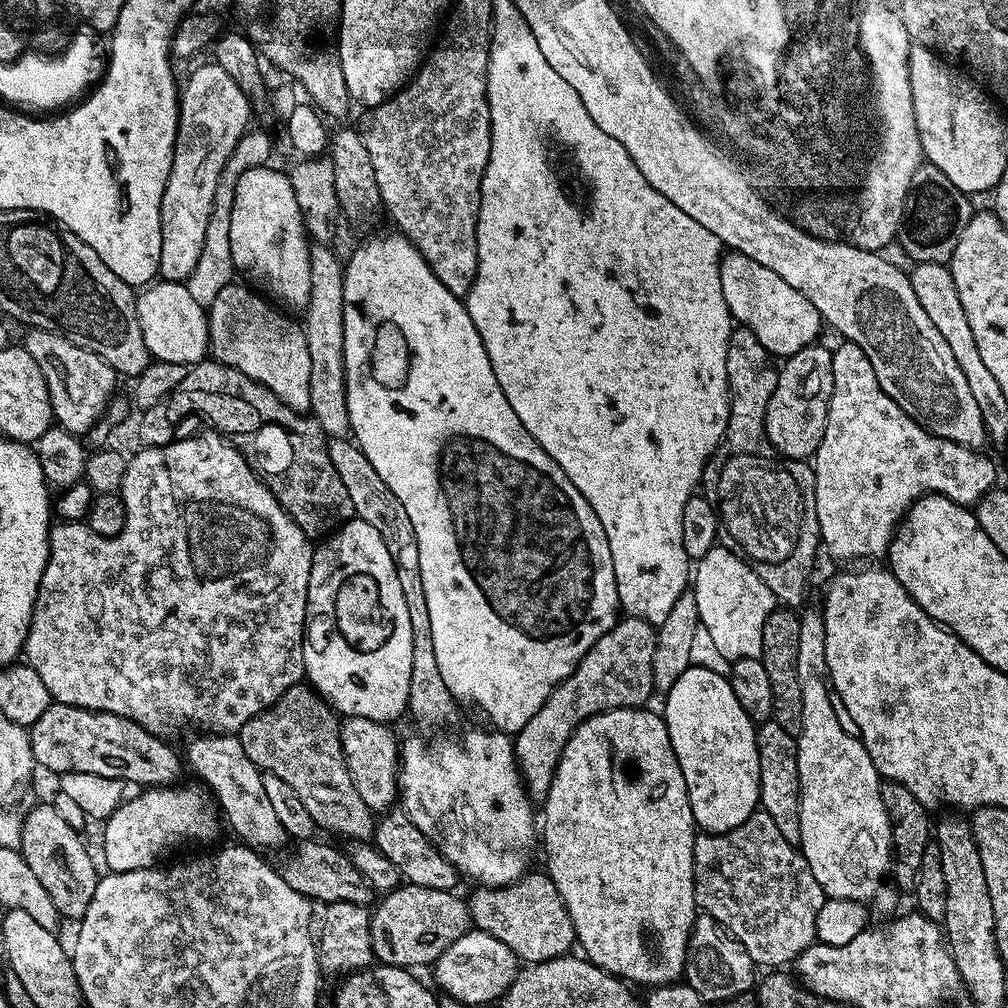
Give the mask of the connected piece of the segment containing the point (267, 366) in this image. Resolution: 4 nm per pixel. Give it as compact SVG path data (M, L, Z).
M239 283L225 284L220 288L207 309L211 355L221 364L266 386L266 390L290 406L290 410L307 413L310 409L310 348L306 346L303 327L297 321L295 324L288 317L291 315L277 307L271 299Z

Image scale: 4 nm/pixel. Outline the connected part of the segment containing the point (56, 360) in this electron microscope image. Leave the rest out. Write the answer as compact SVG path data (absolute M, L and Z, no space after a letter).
M34 328L27 334L29 336L22 340L22 347L30 354L30 358L34 358L34 362L38 362L42 370L42 378L46 378L55 423L61 428L67 428L70 432L88 433L99 422L100 417L108 408L109 401L117 391L115 389L116 380L118 381L117 372L102 358L98 358L98 354L90 350L82 350L82 346L74 346L74 342L70 342L64 336L59 336L56 332Z

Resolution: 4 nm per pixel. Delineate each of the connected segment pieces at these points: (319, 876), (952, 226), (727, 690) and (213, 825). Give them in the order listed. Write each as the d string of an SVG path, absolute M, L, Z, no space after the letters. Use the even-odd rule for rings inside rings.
M320 838L299 841L295 847L296 849L278 864L280 876L286 886L290 886L290 890L298 890L298 894L313 902L321 900L321 905L324 906L334 902L354 902L365 906L373 903L374 890L368 879L353 866L351 855L344 853L343 856L334 845L323 844Z
M922 162L914 174L912 185L908 191L908 201L904 207L904 223L900 225L900 235L898 237L902 246L906 248L907 254L912 262L925 264L934 262L935 264L948 264L954 254L954 248L958 246L958 240L962 238L962 232L974 215L974 207L970 201L969 193L958 190L938 166Z
M693 666L686 670L686 674L682 674L682 678L678 678L678 682L674 682L674 686L663 697L663 700L662 715L670 734L670 746L674 746L674 754L678 758L678 766L682 766L682 778L686 778L686 790L690 794L690 810L694 810L697 829L701 833L729 832L738 826L742 826L742 822L746 822L746 818L750 818L760 808L760 754L756 745L757 725L747 716L741 703L738 702L738 698L735 697L729 677L718 674L709 668Z
M199 783L183 784L145 787L137 791L140 793L133 800L132 797L125 799L103 821L104 860L108 863L108 872L157 867L163 856L171 854L172 848L180 848L183 844L204 844L219 834L222 816L209 789Z

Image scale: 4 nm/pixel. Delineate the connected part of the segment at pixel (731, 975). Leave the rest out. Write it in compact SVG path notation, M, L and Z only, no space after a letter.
M702 914L697 917L693 924L689 947L691 950L685 964L684 976L686 982L705 1000L705 1003L715 1004L719 1000L729 1000L755 987L757 969L748 951L740 940L712 916Z

